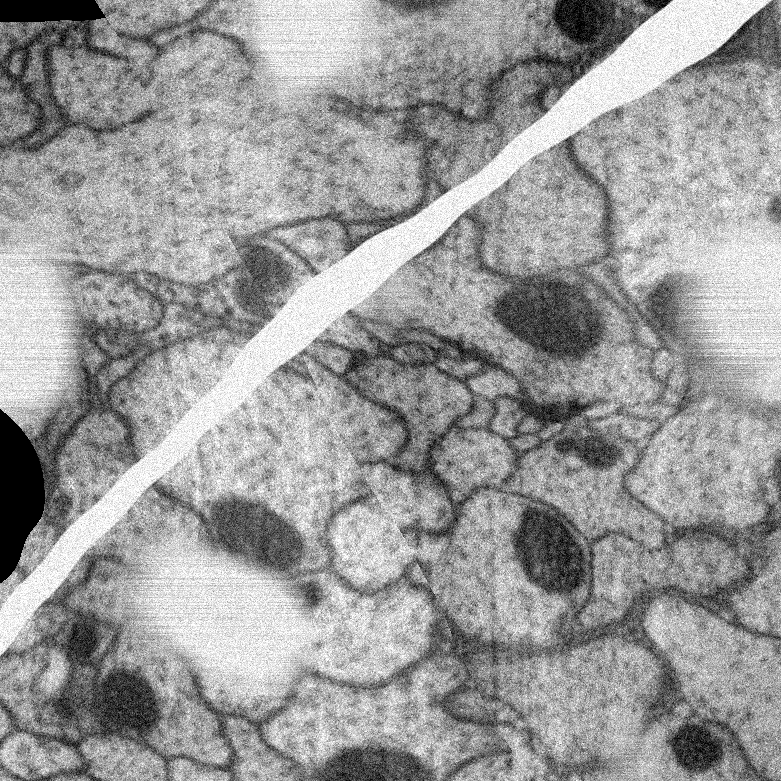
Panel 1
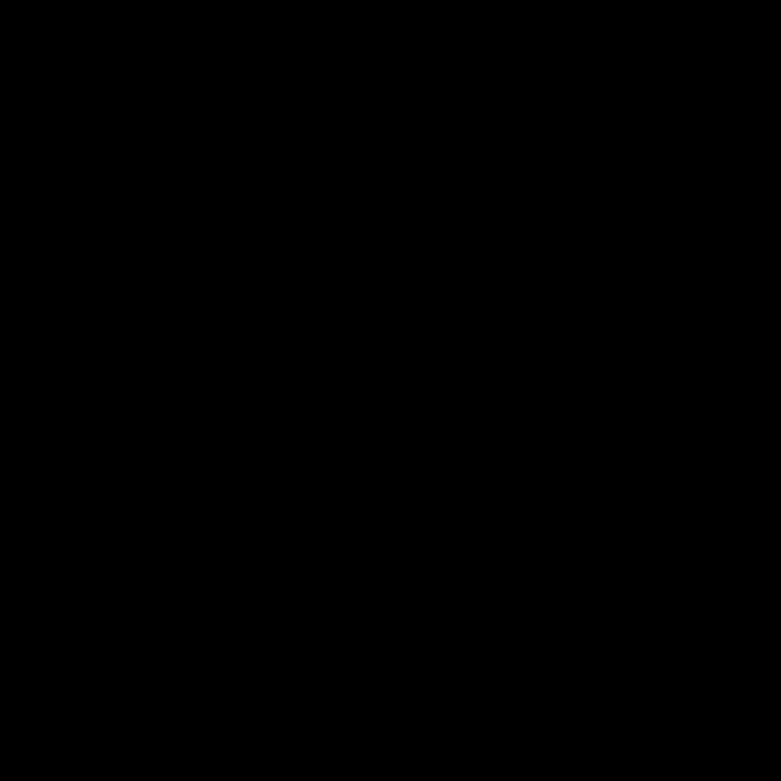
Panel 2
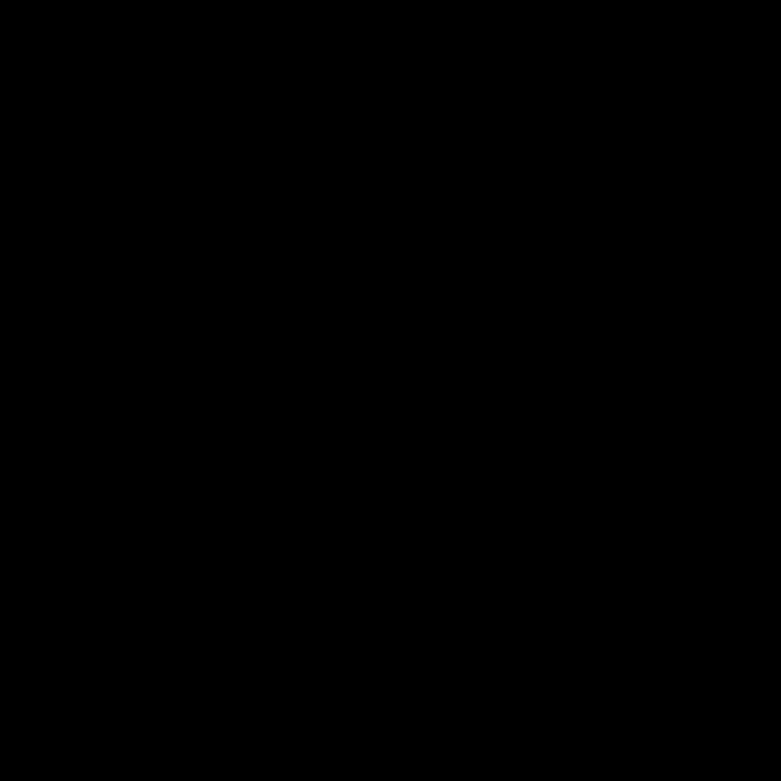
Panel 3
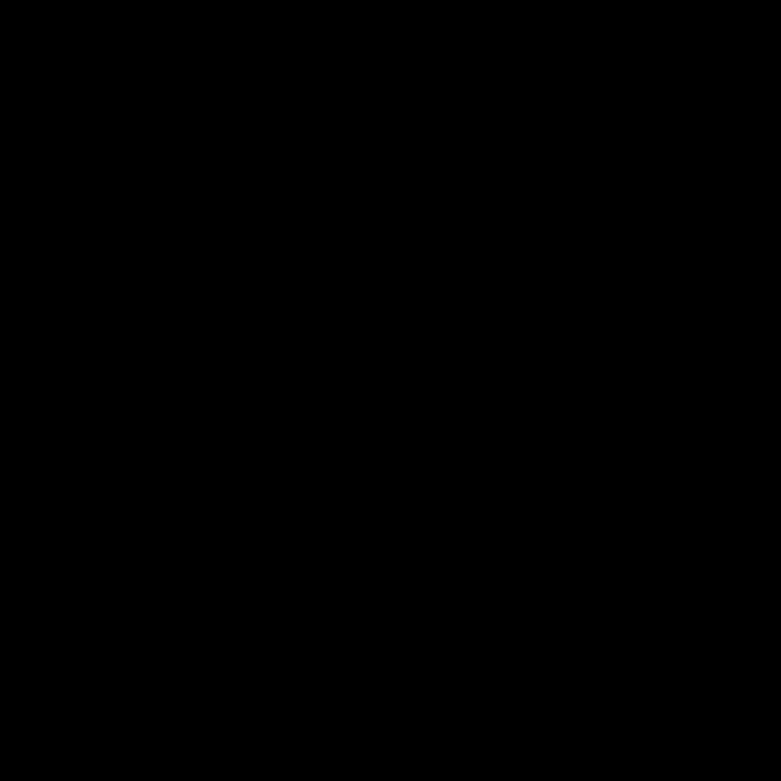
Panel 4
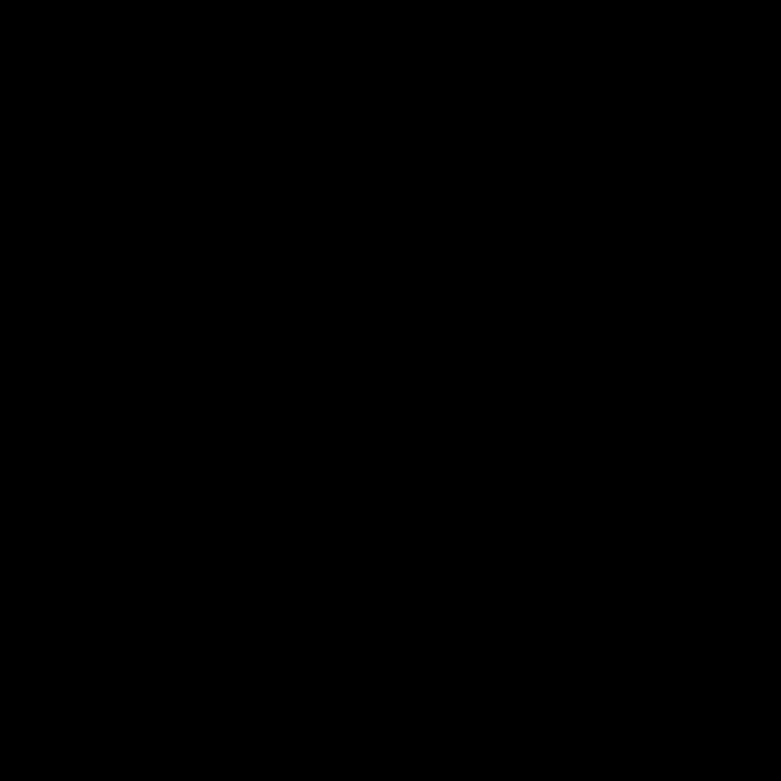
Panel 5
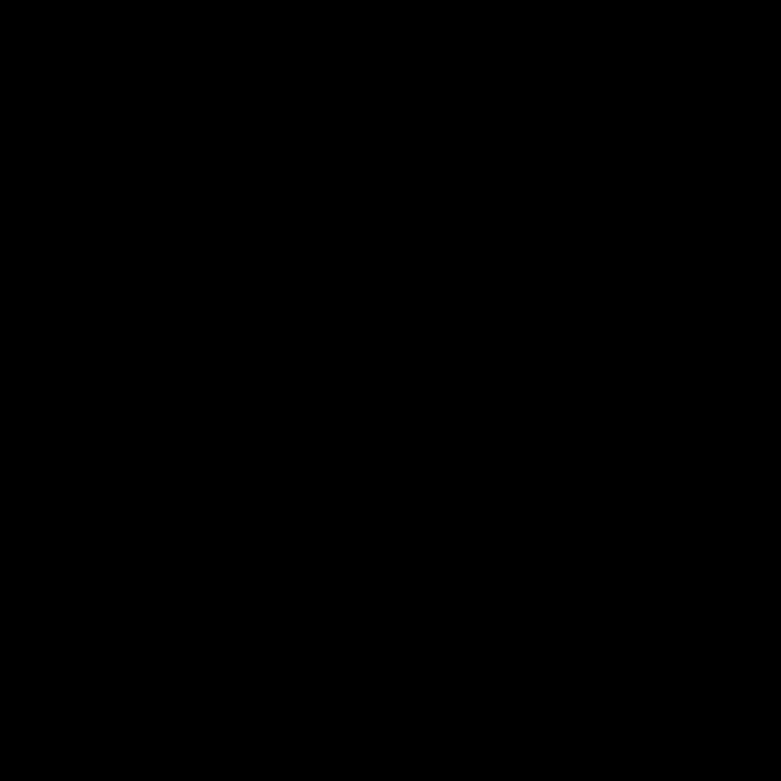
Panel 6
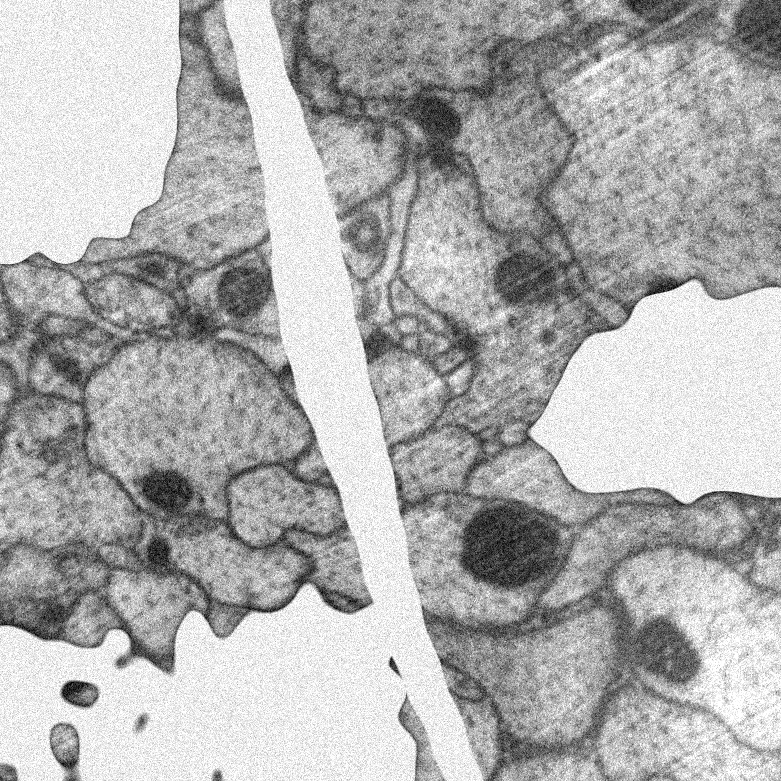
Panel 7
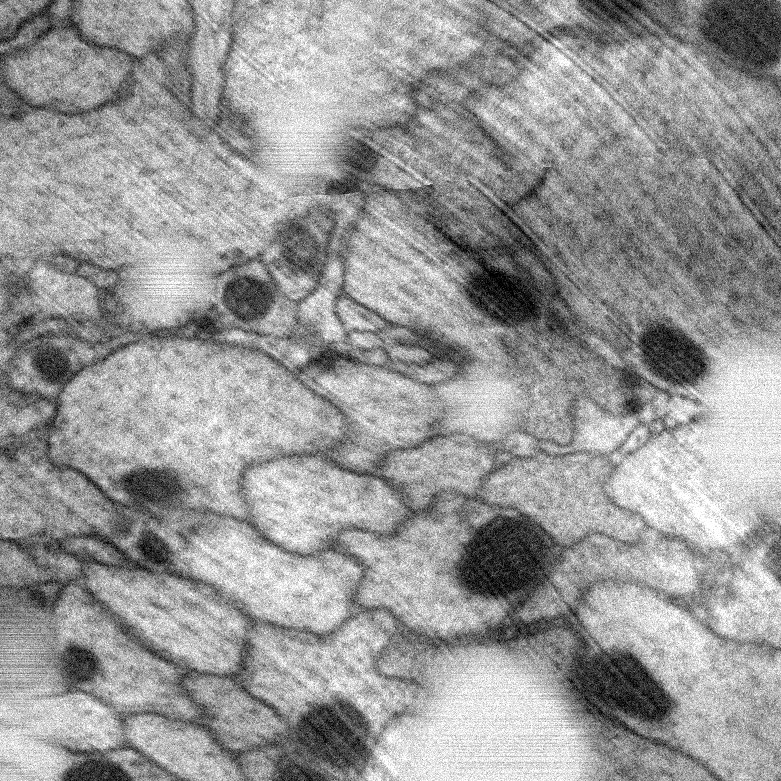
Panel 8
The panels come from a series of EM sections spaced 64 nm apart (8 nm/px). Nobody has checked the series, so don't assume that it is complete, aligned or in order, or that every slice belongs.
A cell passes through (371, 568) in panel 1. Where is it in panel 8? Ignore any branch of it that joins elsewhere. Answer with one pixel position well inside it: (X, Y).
(297, 502)

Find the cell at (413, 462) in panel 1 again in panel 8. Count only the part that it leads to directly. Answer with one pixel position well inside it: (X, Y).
(387, 408)

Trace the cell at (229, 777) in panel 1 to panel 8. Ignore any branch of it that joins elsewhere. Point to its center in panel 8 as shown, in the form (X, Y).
(182, 749)

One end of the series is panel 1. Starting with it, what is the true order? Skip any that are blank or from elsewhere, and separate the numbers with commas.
1, 7, 8

